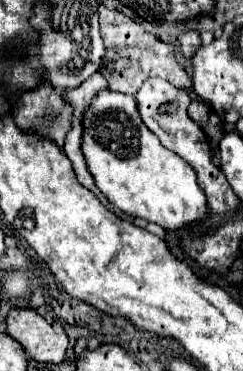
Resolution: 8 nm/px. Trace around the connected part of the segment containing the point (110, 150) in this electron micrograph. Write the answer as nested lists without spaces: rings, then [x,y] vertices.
[[[107,88],[93,98],[83,112],[81,150],[97,188],[119,210],[169,230],[179,230],[209,216],[195,170],[181,156],[163,148],[157,136],[145,128],[133,96]]]

